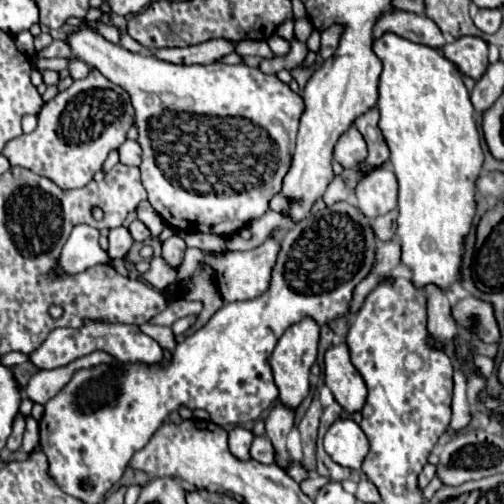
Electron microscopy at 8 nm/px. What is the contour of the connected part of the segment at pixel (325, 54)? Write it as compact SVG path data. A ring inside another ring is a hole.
M334 23L328 29L322 31L322 49L320 49L320 57L322 59L330 59L332 53L338 49L340 39L344 33L344 25L342 23Z

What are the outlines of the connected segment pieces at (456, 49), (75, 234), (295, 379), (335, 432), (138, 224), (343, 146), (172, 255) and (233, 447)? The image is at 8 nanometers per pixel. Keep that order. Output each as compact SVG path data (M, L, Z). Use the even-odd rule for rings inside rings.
M460 37L454 43L444 45L442 53L472 79L480 79L488 67L488 45L480 37Z
M78 225L66 241L60 257L60 271L80 273L100 263L112 263L110 255L98 243L100 231L90 225Z
M310 317L302 319L300 323L292 325L286 329L286 333L280 337L274 353L272 353L272 359L270 359L270 365L272 365L272 371L274 371L274 381L276 381L276 387L280 391L280 401L284 407L296 411L300 407L300 403L304 401L304 397L308 395L310 391L310 385L308 385L308 375L310 375L310 367L314 365L316 361L316 349L318 349L318 335L320 335L320 327L316 325L316 321L312 321Z
M338 419L324 437L324 449L338 465L360 469L368 453L368 439L356 421Z
M140 219L132 221L132 225L130 225L128 229L132 231L134 241L146 241L146 239L150 239L150 231L148 231L148 227L146 227L146 225L144 225Z
M352 125L336 143L334 149L334 159L344 167L356 167L360 165L364 159L368 157L368 147L364 137L360 135L360 131Z
M172 235L170 239L166 239L162 243L162 257L172 265L172 267L178 267L182 257L184 257L184 249L186 249L186 243L180 235Z
M234 427L230 433L228 433L228 445L230 445L230 451L238 457L238 459L250 459L248 455L248 449L252 445L252 431L250 429L244 429L244 427Z

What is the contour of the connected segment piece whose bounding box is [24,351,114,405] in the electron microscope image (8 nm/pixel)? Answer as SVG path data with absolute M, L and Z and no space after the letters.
M94 351L82 359L76 359L64 367L58 367L58 369L50 369L50 371L38 371L30 383L26 385L24 393L26 397L30 397L34 403L46 403L48 399L52 399L74 375L74 371L82 369L82 367L92 367L92 365L98 365L98 363L114 363L114 357L108 355L106 351Z

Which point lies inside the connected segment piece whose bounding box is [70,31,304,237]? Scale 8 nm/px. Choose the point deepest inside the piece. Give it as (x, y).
(217, 139)

